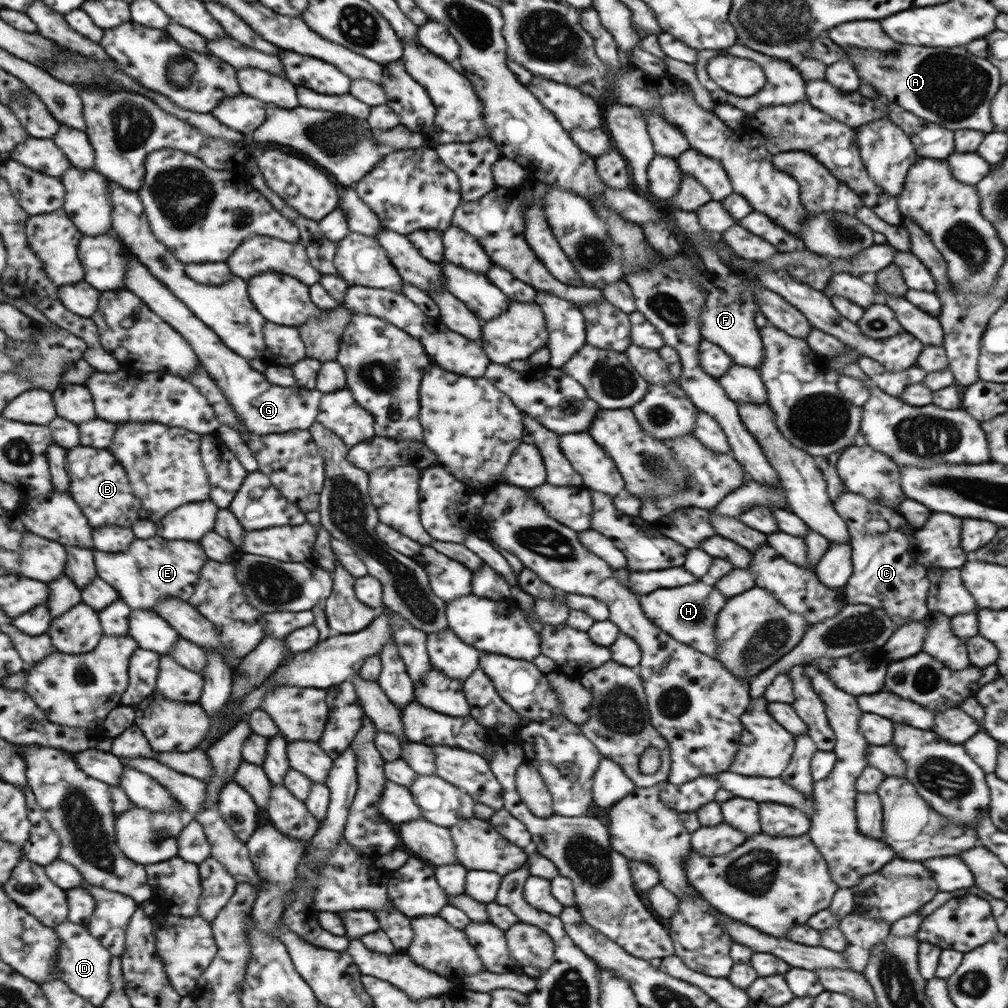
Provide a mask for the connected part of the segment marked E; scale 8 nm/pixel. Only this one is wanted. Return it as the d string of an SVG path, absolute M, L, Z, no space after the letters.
M160 536L147 539L136 538L130 543L128 550L124 552L104 552L103 550L93 550L93 561L97 576L105 580L120 593L120 598L130 606L131 609L142 609L152 611L155 604L164 597L174 597L189 602L193 595L196 584L200 576L202 565L209 559L196 541L168 540Z

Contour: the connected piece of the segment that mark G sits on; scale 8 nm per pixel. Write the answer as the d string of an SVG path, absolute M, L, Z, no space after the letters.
M130 253L125 288L133 292L148 309L158 314L168 325L173 326L185 337L193 351L200 357L200 363L216 381L221 393L235 408L240 422L251 432L259 435L283 433L294 430L309 430L315 422L323 392L297 386L283 387L272 384L264 373L258 372L243 356L238 356L227 346L204 321L161 280L146 268L145 264Z

